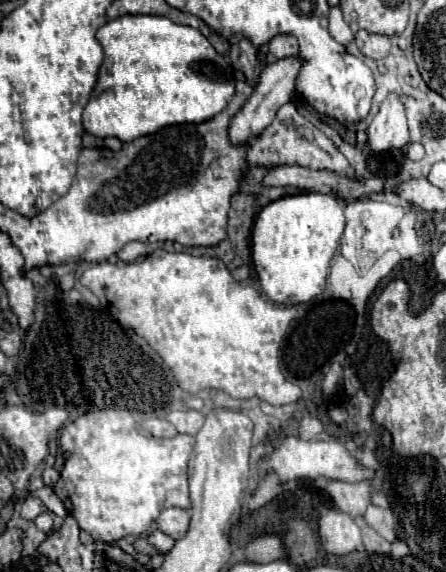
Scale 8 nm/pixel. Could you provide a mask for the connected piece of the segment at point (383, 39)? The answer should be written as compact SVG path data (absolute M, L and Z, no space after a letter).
M359 30L355 34L355 44L361 50L363 56L373 58L373 60L381 60L389 54L391 50L391 38L389 36L381 36L381 34L371 34L367 30Z

